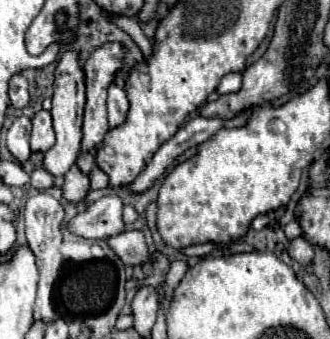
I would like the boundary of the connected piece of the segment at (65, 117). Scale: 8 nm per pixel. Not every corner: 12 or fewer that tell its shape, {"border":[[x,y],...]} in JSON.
{"border":[[77,52],[55,70],[57,142],[43,166],[63,176],[77,160],[86,102]]}

